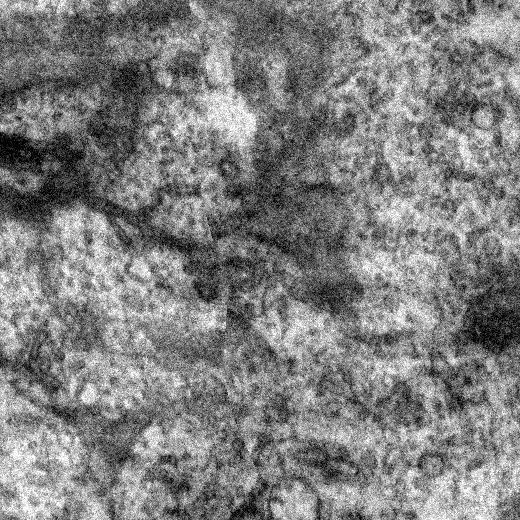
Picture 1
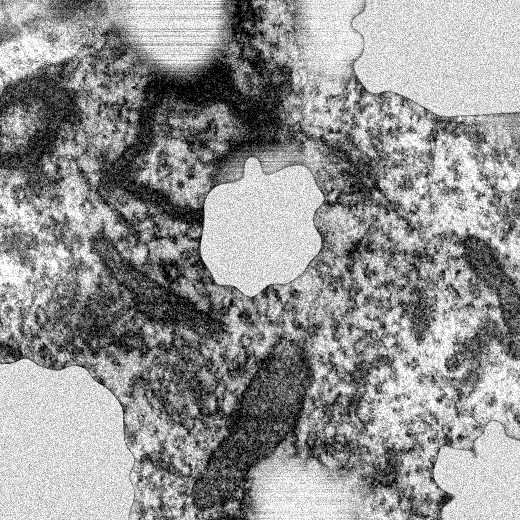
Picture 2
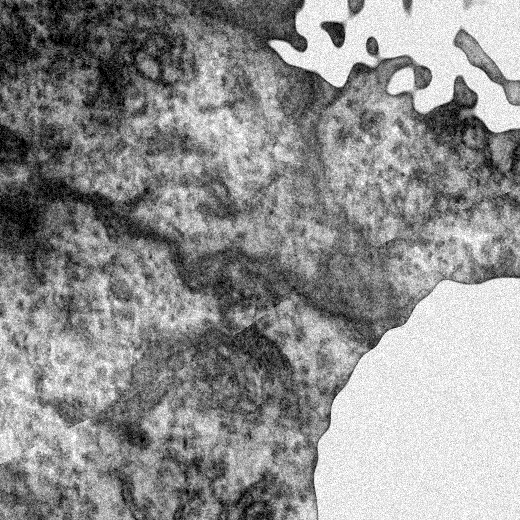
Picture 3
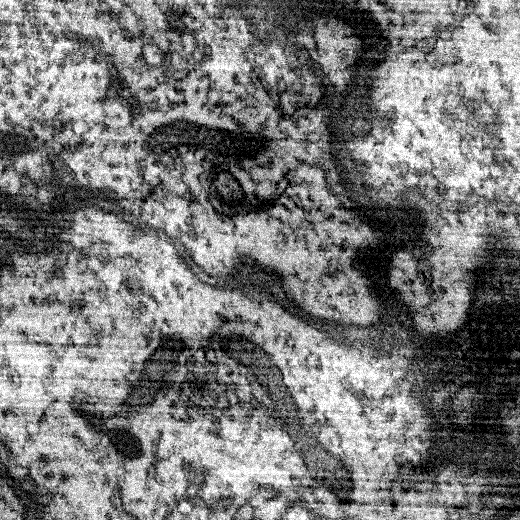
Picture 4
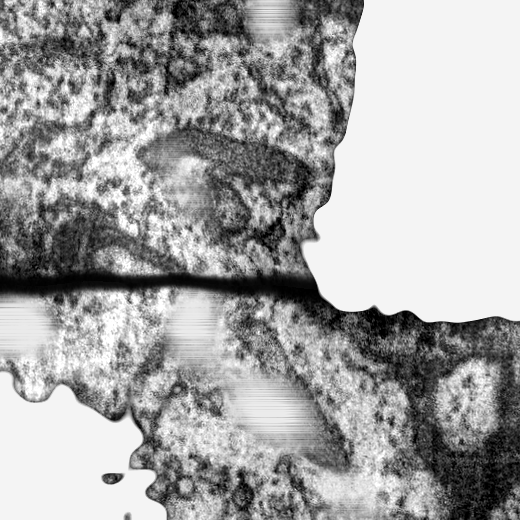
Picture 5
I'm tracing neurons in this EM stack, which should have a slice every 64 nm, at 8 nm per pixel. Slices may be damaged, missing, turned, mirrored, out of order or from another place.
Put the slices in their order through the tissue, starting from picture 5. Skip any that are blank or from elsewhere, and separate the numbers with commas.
5, 4, 3, 1, 2

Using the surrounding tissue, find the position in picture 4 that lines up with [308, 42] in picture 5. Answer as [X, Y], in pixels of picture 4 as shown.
[308, 30]

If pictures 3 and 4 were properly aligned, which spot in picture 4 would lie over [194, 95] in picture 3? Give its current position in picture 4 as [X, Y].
[206, 89]

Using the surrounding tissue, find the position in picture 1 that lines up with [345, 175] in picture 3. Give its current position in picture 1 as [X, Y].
[355, 154]

